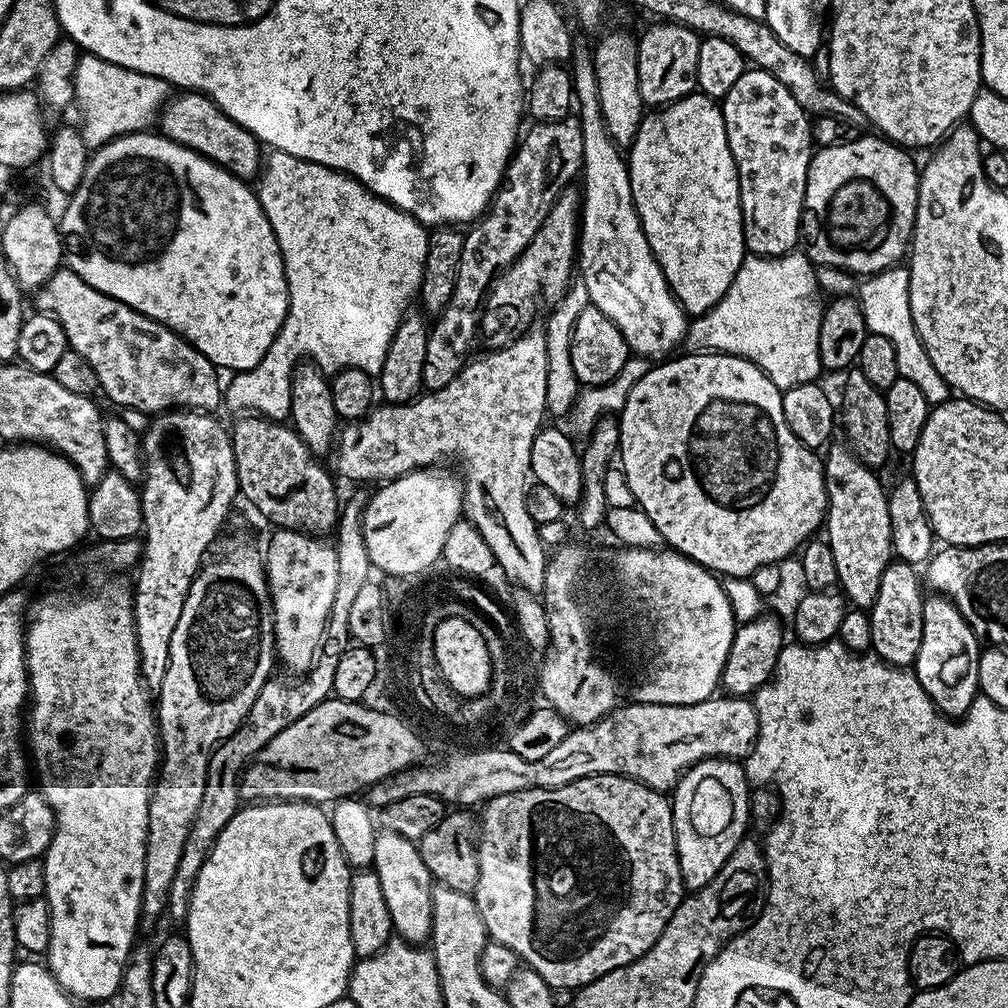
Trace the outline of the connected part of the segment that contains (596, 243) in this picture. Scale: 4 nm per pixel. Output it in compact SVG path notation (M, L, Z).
M580 42L573 43L570 71L574 104L582 130L584 159L578 280L586 286L588 302L598 306L598 310L602 310L602 314L622 330L629 353L645 358L664 358L683 345L690 320L670 290L660 263L650 250L650 242L646 242L634 206L625 153L610 138L602 118L602 108L598 106L598 78L594 74L594 58L589 45L587 48Z

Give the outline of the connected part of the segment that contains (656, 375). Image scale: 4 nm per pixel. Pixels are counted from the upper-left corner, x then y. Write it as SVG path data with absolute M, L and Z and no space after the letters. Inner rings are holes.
M697 352L695 354L683 354L684 356L677 355L675 358L665 359L657 366L649 367L648 372L644 375L638 383L632 387L630 394L626 398L624 407L618 413L620 422L620 447L618 449L618 464L624 473L624 480L630 486L630 490L634 494L636 504L645 512L650 518L650 522L654 522L654 526L658 526L663 543L669 549L675 550L681 556L689 556L695 564L701 564L703 568L707 568L713 574L719 574L724 578L748 578L754 570L758 570L758 566L766 566L767 564L780 564L784 559L791 554L795 553L797 549L808 543L817 535L816 532L821 531L822 525L825 523L828 514L828 495L826 494L826 482L824 481L824 465L821 457L817 455L813 449L806 447L802 442L798 442L798 438L794 438L794 434L790 430L790 426L786 426L786 418L782 414L782 389L774 386L774 382L770 382L770 378L765 374L757 364L751 364L748 360L743 360L740 356L725 356L723 352Z

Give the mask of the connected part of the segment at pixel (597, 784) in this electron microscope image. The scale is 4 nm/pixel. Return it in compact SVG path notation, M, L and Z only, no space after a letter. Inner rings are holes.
M602 773L599 776L578 778L577 781L557 788L522 789L520 792L502 794L489 799L483 806L484 817L478 820L476 846L480 873L474 899L478 906L478 914L482 914L482 922L489 937L502 942L502 946L510 946L510 950L514 950L514 954L520 957L527 967L533 968L553 990L585 988L590 982L602 978L602 974L610 974L610 970L618 970L618 966L626 966L642 954L646 954L646 950L650 950L650 946L658 942L662 930L666 930L666 922L670 922L674 910L678 910L681 900L686 895L676 853L672 805L669 797L661 789L651 788L642 781L628 776Z

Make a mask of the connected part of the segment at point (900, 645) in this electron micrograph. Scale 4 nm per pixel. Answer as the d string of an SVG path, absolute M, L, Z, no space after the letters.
M893 562L882 574L882 586L878 586L878 598L870 609L870 630L872 631L871 651L885 664L896 668L915 665L918 646L922 646L924 629L925 593L920 593L922 580L913 565Z

